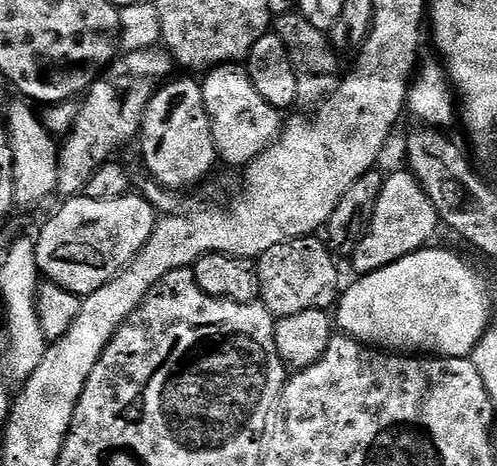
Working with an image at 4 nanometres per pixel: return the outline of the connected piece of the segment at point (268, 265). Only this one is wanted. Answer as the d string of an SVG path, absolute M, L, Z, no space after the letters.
M320 236L296 237L287 239L283 243L275 243L271 251L267 251L257 261L259 271L259 287L261 288L261 304L269 308L274 318L296 315L299 311L311 311L312 309L332 310L339 300L342 292L341 273L337 270L337 261L334 250Z

